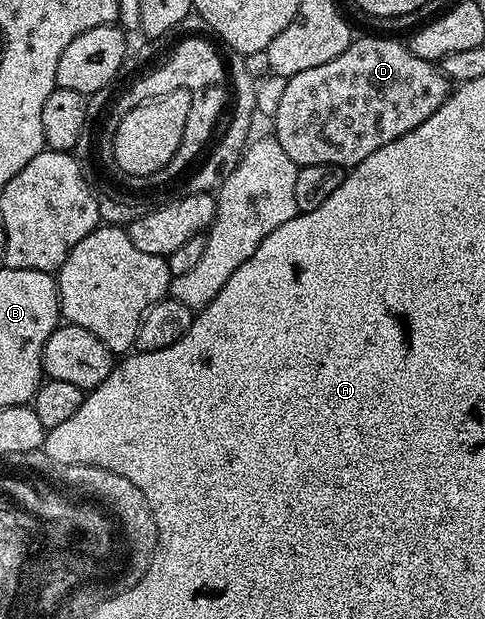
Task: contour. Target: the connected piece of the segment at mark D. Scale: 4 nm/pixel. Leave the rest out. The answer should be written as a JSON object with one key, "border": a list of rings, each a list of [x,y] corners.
{"border":[[[369,34],[352,39],[351,45],[333,62],[313,66],[300,74],[288,77],[280,105],[275,111],[273,135],[281,150],[299,167],[305,165],[333,165],[350,170],[369,158],[373,150],[381,150],[389,142],[401,138],[409,130],[421,126],[448,98],[449,81],[442,67],[430,60],[417,58],[406,43],[398,44],[395,38],[383,34]]]}

